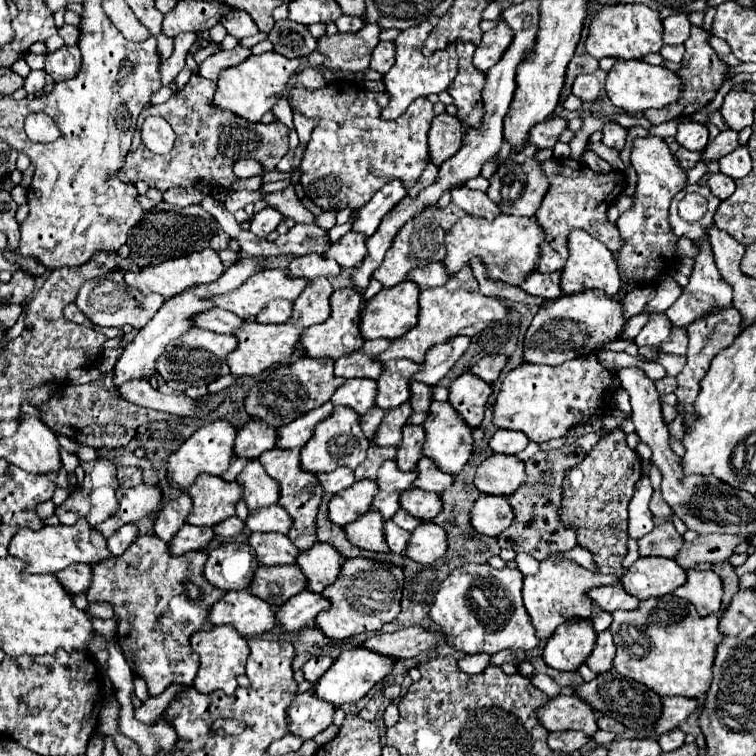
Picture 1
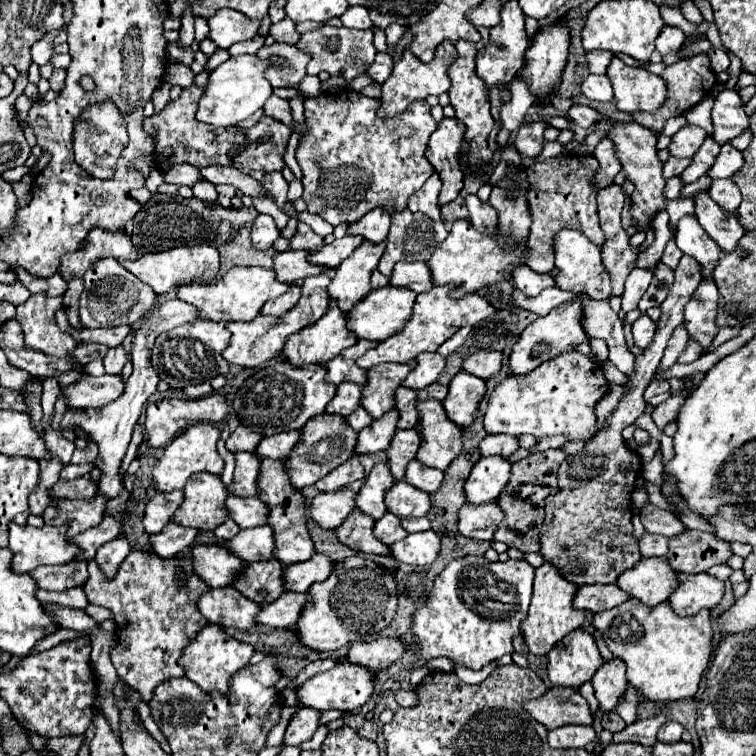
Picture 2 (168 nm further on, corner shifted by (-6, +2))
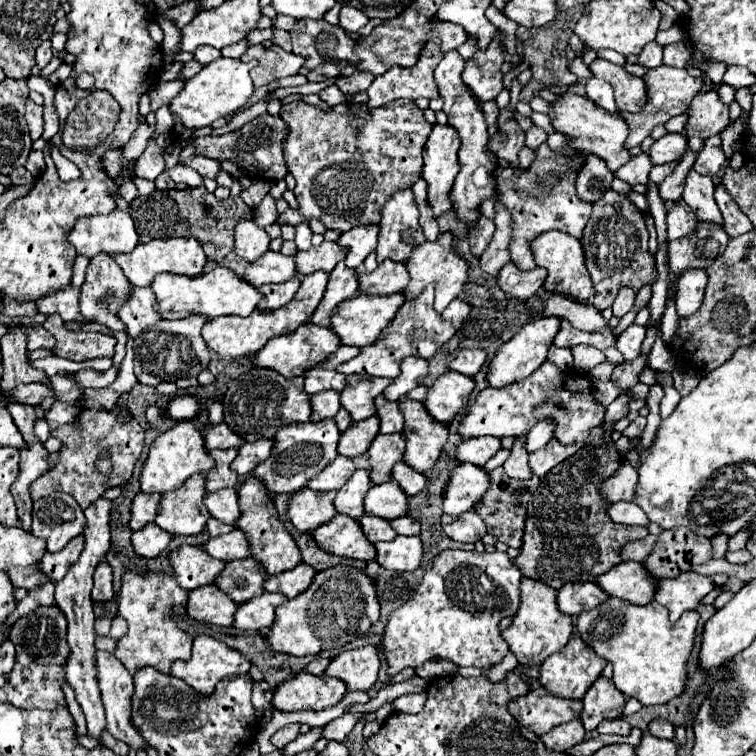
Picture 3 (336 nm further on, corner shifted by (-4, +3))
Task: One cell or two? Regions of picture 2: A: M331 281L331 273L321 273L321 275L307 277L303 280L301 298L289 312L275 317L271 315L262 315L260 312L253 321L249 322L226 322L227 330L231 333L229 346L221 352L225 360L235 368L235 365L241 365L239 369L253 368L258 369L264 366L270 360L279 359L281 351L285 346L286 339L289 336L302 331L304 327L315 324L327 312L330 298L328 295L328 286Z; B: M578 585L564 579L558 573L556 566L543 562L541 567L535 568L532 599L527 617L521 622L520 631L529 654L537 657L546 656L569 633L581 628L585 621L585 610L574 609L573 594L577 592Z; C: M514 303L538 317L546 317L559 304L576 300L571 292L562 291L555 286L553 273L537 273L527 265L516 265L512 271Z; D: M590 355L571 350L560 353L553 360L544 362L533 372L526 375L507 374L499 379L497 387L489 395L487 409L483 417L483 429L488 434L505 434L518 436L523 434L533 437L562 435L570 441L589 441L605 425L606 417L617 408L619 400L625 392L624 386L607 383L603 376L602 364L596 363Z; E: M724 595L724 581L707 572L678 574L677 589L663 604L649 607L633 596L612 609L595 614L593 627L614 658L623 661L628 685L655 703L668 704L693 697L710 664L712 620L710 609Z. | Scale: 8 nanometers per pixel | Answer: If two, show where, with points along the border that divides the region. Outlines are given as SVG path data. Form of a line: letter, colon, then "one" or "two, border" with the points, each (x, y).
A: one
B: one
C: two, border (554, 286), (544, 288), (532, 296), (518, 289), (514, 290)
D: two, border (610, 386), (595, 406), (597, 426), (600, 429)
E: two, border (666, 601), (672, 610), (681, 616), (691, 616), (704, 607), (708, 610)

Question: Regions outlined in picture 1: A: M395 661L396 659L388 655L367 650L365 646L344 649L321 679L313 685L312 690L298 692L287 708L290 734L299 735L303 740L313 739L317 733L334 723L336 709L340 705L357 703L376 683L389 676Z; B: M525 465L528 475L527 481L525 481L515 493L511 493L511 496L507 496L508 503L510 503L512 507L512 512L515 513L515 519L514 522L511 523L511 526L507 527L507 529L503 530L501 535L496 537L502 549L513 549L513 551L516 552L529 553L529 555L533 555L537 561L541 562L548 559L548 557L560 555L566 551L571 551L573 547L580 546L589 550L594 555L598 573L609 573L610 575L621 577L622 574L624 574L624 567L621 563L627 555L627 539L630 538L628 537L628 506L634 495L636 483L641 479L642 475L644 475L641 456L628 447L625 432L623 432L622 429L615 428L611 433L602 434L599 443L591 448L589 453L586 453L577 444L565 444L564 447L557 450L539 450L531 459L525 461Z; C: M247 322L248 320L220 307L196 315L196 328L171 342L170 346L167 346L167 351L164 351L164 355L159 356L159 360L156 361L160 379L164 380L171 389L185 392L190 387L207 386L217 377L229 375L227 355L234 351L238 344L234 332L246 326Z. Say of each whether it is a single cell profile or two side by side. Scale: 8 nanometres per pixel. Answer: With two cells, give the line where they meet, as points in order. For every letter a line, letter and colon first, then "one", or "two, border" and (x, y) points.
A: two, border (313, 689), (317, 697), (331, 702), (338, 707)
B: two, border (587, 453), (562, 480), (563, 499), (559, 508), (559, 518), (575, 530), (577, 545)
C: two, border (196, 328), (202, 327), (233, 335)

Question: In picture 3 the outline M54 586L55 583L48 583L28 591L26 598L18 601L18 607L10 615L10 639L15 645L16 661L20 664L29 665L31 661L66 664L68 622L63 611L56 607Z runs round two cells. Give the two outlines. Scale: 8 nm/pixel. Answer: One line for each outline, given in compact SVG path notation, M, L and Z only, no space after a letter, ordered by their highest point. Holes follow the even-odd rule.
M48 583L28 591L26 598L18 601L18 607L10 615L9 622L14 623L22 616L30 616L40 607L56 607L54 586L55 583Z
M40 607L30 616L22 616L11 623L10 639L15 645L16 661L29 665L31 661L51 664L66 664L68 658L67 630L68 622L59 607Z

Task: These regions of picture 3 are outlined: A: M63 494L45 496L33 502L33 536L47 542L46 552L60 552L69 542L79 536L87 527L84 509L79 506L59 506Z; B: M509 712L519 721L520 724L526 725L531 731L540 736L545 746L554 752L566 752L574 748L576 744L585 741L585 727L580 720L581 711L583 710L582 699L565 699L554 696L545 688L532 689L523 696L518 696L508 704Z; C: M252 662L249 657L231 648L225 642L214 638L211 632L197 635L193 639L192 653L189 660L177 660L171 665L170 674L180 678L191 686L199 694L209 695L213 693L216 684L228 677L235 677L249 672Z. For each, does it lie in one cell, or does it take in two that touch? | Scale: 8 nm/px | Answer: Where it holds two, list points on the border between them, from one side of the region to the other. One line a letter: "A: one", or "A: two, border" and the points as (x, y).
A: one
B: two, border (579, 719), (570, 719), (559, 723), (540, 736)
C: one

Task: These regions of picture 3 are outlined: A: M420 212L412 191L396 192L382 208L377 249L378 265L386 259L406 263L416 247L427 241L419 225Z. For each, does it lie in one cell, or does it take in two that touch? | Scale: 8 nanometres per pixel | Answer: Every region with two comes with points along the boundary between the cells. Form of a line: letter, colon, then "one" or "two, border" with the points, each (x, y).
A: one

